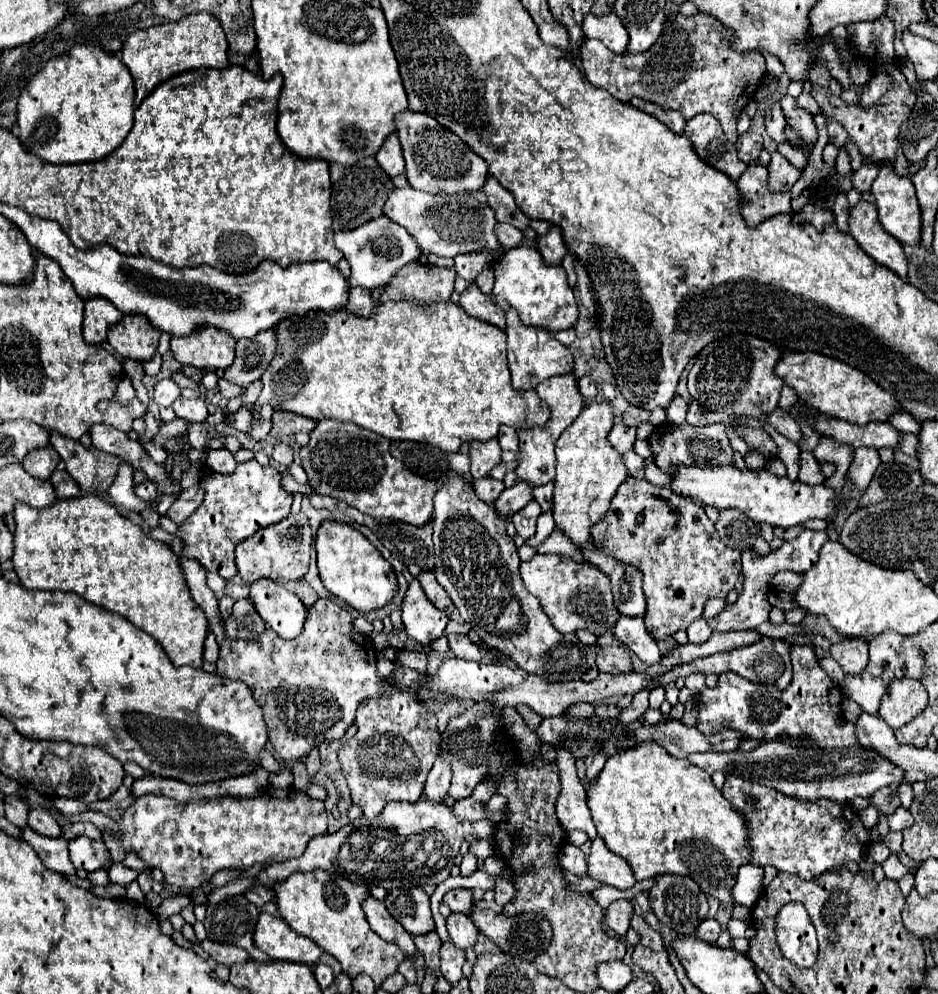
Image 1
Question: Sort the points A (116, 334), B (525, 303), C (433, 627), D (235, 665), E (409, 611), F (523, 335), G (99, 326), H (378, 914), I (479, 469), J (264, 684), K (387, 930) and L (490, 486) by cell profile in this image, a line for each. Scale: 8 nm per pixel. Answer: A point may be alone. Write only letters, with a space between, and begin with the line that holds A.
A
B
C E
D J
F
G
H K
I
L

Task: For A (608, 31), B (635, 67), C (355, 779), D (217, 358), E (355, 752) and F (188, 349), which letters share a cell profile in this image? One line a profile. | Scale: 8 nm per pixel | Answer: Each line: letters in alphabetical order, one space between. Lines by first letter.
A
B
C E
D F

